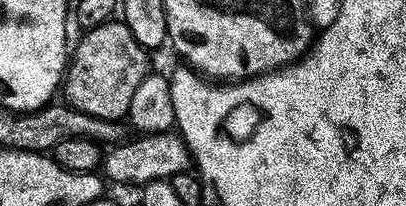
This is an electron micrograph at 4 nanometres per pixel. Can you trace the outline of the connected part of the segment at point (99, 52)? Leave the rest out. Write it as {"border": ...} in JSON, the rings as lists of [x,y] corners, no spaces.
{"border":[[[109,20],[81,35],[78,51],[73,51],[64,78],[65,101],[74,110],[100,120],[121,122],[129,119],[137,89],[152,74],[151,55],[136,40],[125,21]]]}

